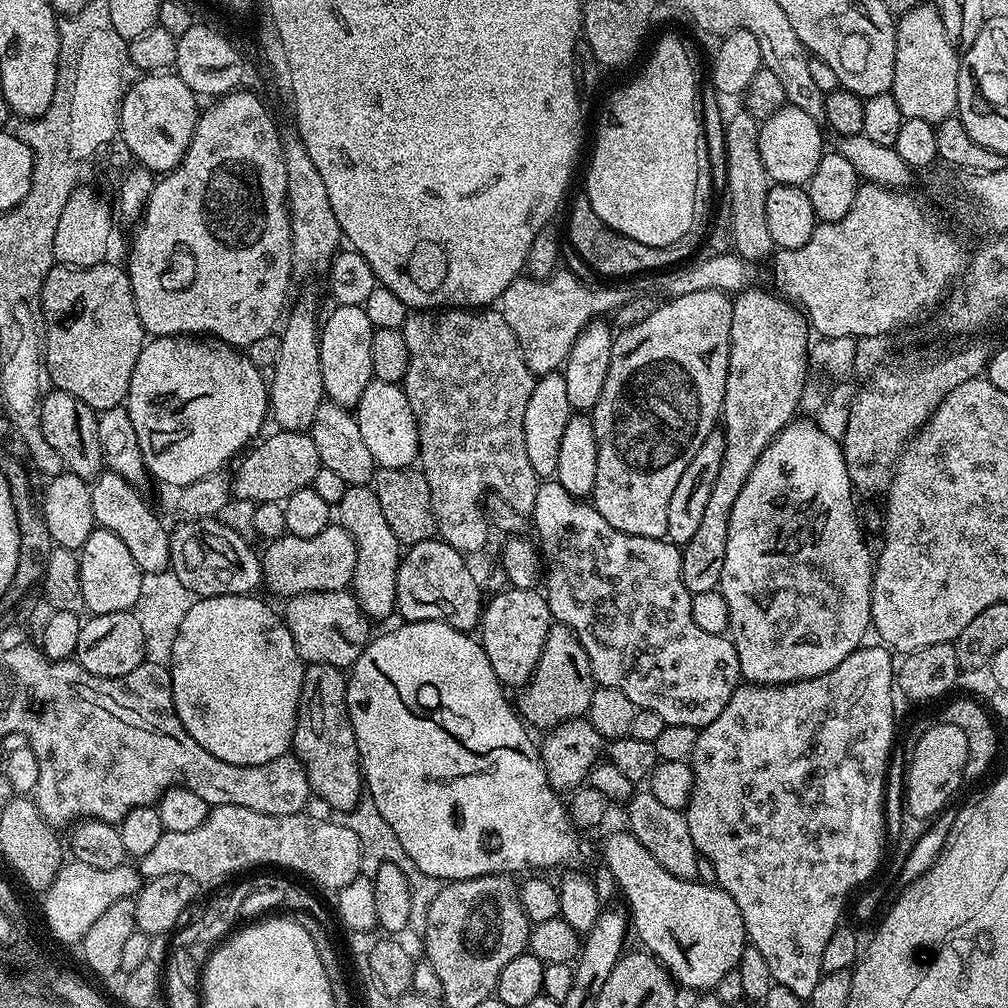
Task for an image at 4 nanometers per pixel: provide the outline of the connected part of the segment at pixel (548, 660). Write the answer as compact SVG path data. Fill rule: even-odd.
M554 622L546 634L546 642L531 680L519 689L518 711L525 725L551 730L567 720L581 719L587 713L597 686L590 658L582 642L578 642L576 632L570 630L570 626Z

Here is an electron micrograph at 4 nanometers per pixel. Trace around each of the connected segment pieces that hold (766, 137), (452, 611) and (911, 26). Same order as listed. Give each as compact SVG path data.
M791 106L779 108L759 125L758 150L762 154L762 166L766 166L769 181L778 184L807 185L814 170L818 170L818 162L826 151L820 128L822 129L822 124L817 117L806 114L806 110L798 110Z
M439 538L423 540L411 545L401 557L396 579L396 607L401 619L407 623L414 621L442 621L456 631L473 631L482 615L482 599L478 582L468 566L465 555Z
M922 2L896 20L896 49L894 50L894 82L892 96L898 102L905 119L919 118L940 124L956 112L958 92L958 50L946 38L939 7Z

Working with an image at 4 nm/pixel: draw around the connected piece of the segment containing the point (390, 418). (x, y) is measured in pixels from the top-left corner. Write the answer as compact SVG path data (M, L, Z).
M372 379L366 390L362 390L362 398L355 406L354 415L358 431L362 433L362 442L366 442L380 468L411 468L417 463L420 451L418 426L400 384Z

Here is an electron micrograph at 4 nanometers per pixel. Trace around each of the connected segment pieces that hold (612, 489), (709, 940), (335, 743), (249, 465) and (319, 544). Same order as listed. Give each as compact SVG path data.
M718 290L673 296L656 307L650 318L623 329L612 341L606 386L590 413L598 442L598 478L594 478L590 503L622 534L655 540L666 537L666 509L674 486L690 458L698 454L698 446L717 427L724 407L732 301L729 293Z
M627 830L612 832L605 838L604 864L628 903L626 912L634 936L660 961L681 989L693 988L703 993L715 989L726 974L737 971L746 945L744 923L738 902L730 898L725 888L670 874Z
M328 663L309 664L304 669L299 710L292 735L293 753L307 772L308 785L316 798L347 814L358 805L364 794L357 740L346 706L347 675Z
M276 430L273 433L273 436L265 435L255 446L249 447L239 461L241 464L237 466L236 473L231 473L232 495L235 499L248 500L254 505L283 502L290 498L290 494L309 487L314 474L318 474L322 467L318 446L314 446L308 432Z
M339 523L329 524L322 534L314 534L314 538L283 534L267 546L269 548L262 552L263 587L269 588L276 596L291 598L311 592L343 592L351 585L356 565L356 543Z

